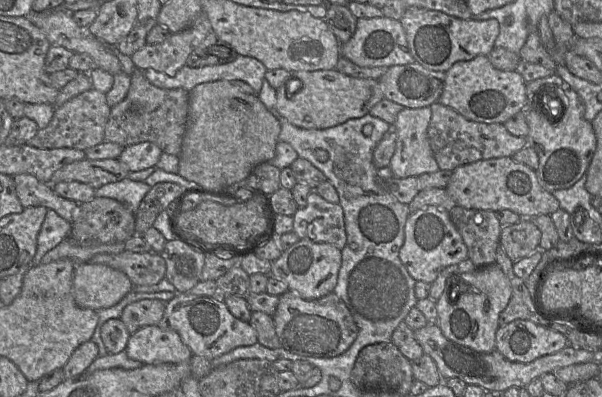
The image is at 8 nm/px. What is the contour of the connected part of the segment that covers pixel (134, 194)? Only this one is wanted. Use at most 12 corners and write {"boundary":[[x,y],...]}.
{"boundary":[[125,178],[95,190],[97,197],[112,198],[135,215],[151,186]]}

